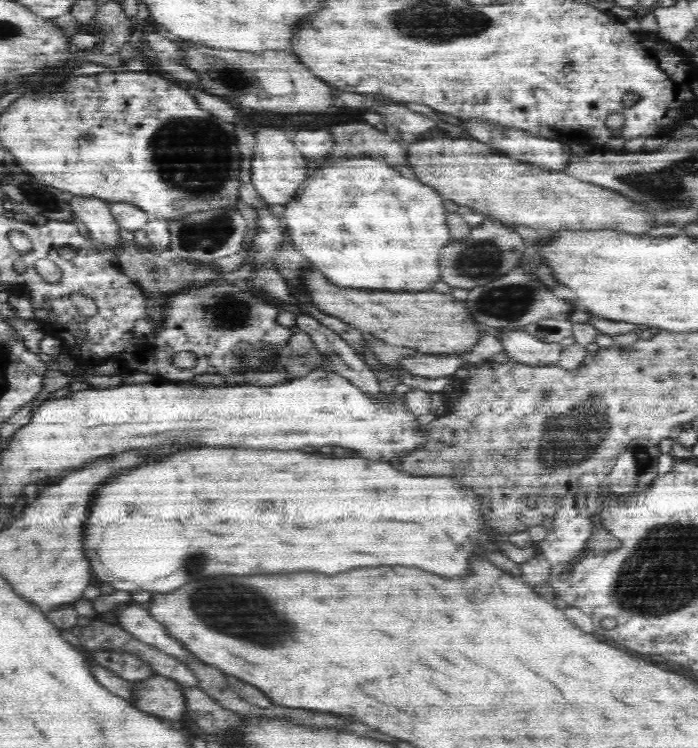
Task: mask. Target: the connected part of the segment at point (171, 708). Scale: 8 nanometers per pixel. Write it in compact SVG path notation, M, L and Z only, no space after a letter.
M153 676L130 682L129 704L159 718L180 720L185 716L184 699L177 682Z

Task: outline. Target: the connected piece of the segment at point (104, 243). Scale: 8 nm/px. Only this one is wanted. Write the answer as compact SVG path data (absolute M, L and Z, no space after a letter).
M74 194L70 198L72 208L76 210L78 218L86 222L90 232L90 237L96 240L96 243L102 247L113 249L114 238L118 235L119 224L110 209L110 202L98 196L82 196Z

